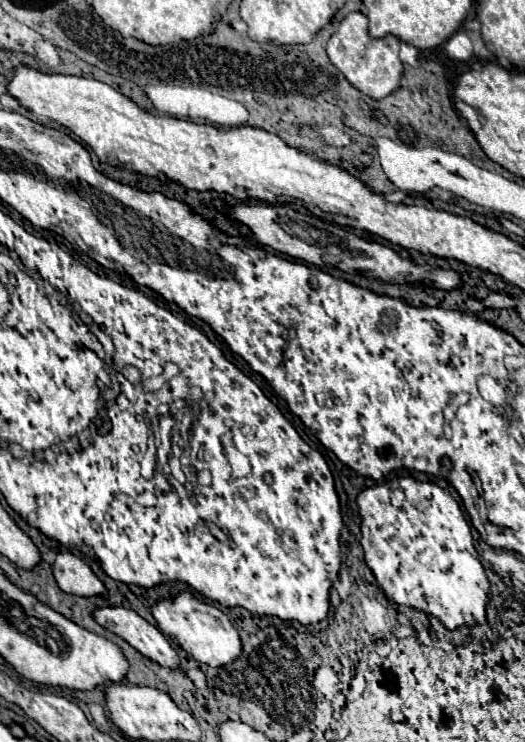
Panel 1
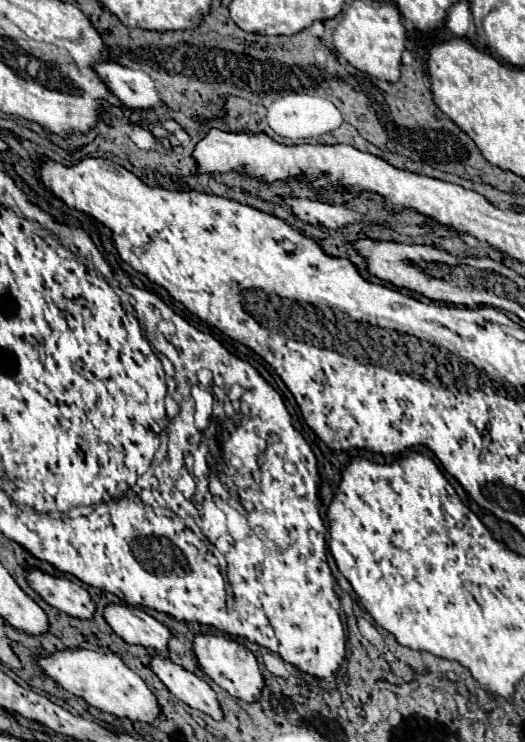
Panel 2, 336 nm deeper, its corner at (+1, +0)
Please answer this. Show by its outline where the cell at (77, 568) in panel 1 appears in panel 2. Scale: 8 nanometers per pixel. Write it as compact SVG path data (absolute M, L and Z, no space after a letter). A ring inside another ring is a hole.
M126 604L104 606L104 620L128 644L140 644L160 652L168 650L170 630L146 614L142 608Z

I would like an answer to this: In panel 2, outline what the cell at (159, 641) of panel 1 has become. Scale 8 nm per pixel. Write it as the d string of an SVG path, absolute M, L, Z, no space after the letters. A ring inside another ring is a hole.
M158 652L152 654L150 668L176 698L180 698L182 702L186 702L188 706L204 714L210 714L214 720L222 718L222 710L216 700L216 692L208 686L206 680L198 678L196 674L182 668L180 664L174 664L172 660L162 658Z

